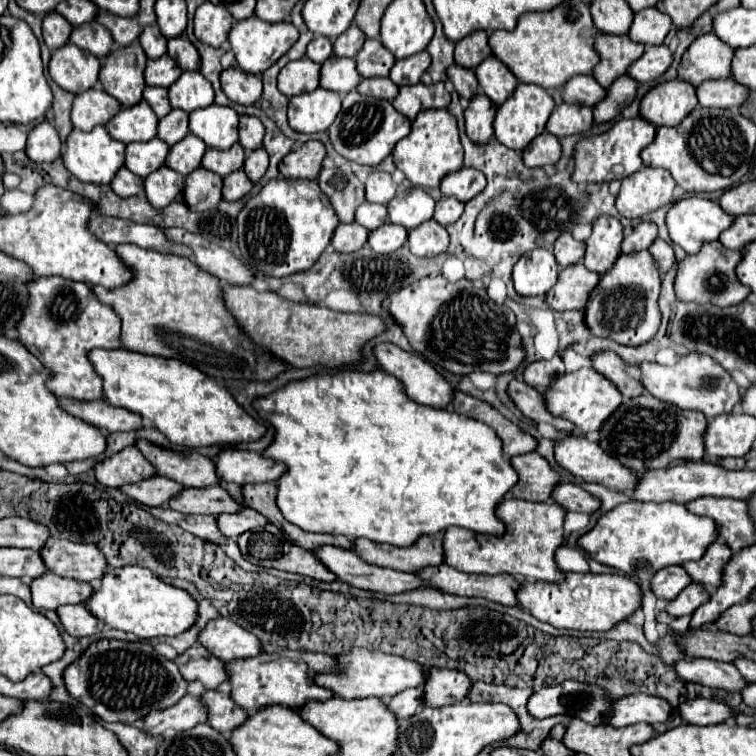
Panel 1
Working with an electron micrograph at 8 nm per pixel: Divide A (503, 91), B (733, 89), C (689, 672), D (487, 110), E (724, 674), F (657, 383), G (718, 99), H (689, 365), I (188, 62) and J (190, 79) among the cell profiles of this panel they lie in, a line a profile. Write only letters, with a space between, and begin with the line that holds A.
A
B G
C E
D
F H
I
J

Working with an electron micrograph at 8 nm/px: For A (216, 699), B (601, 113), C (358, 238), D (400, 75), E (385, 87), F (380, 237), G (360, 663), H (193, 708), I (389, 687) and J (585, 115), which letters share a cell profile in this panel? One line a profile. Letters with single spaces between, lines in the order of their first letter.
A
B
C
D
E
F
G I
H
J

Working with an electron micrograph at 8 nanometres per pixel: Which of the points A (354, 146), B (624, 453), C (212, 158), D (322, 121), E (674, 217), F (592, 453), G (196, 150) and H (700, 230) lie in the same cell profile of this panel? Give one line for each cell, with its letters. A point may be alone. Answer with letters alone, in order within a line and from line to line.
A
B
C
D
E H
F
G

